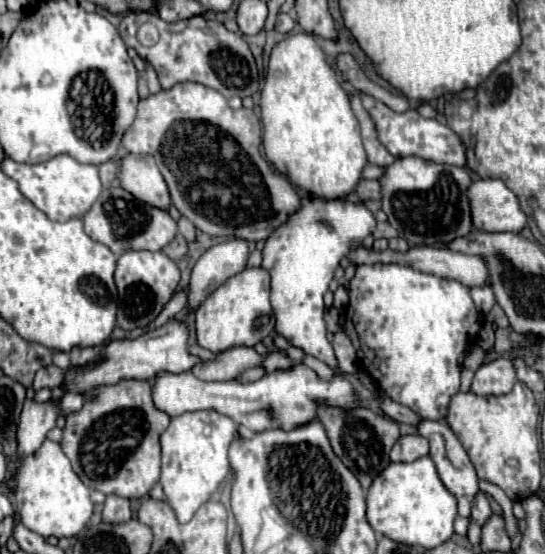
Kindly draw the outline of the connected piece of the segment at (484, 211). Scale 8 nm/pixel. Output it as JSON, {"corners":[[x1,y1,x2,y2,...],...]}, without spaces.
{"corners":[[478,179,466,191,470,197,472,221,482,231,522,231,526,215,516,195,502,179]]}

